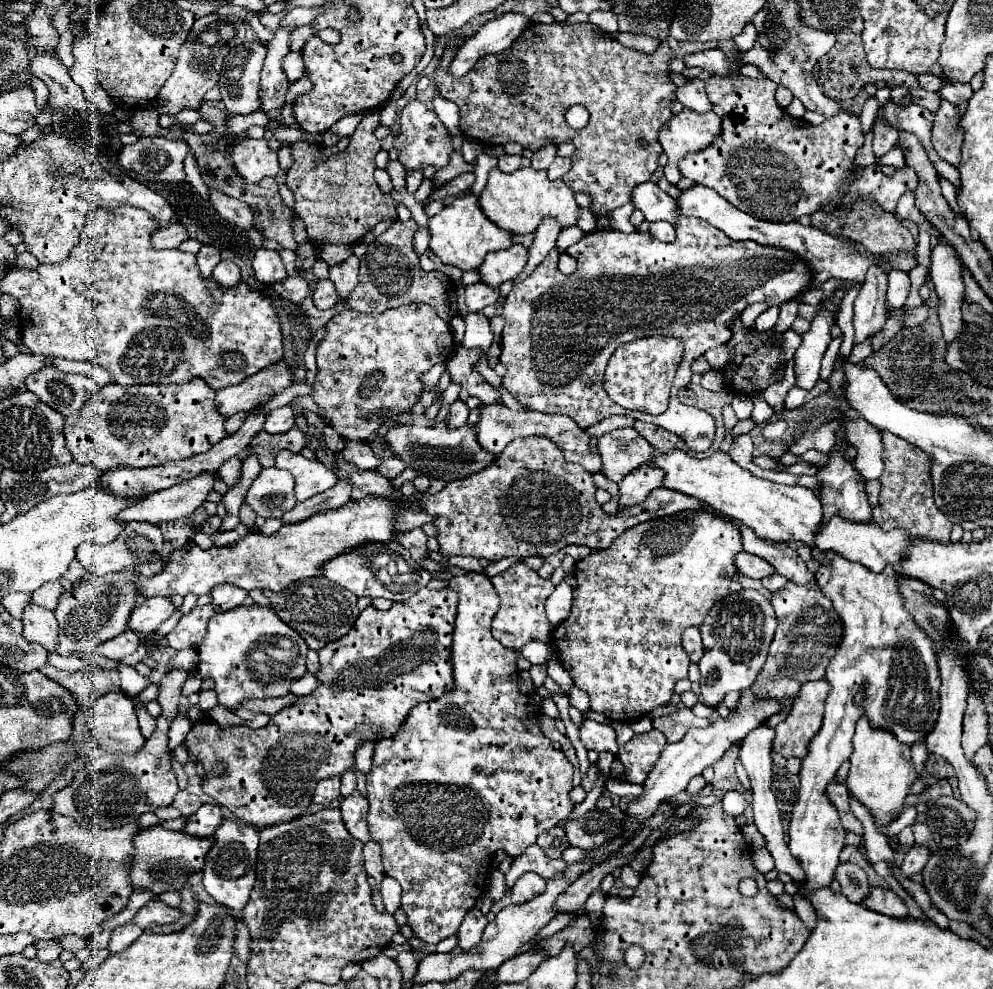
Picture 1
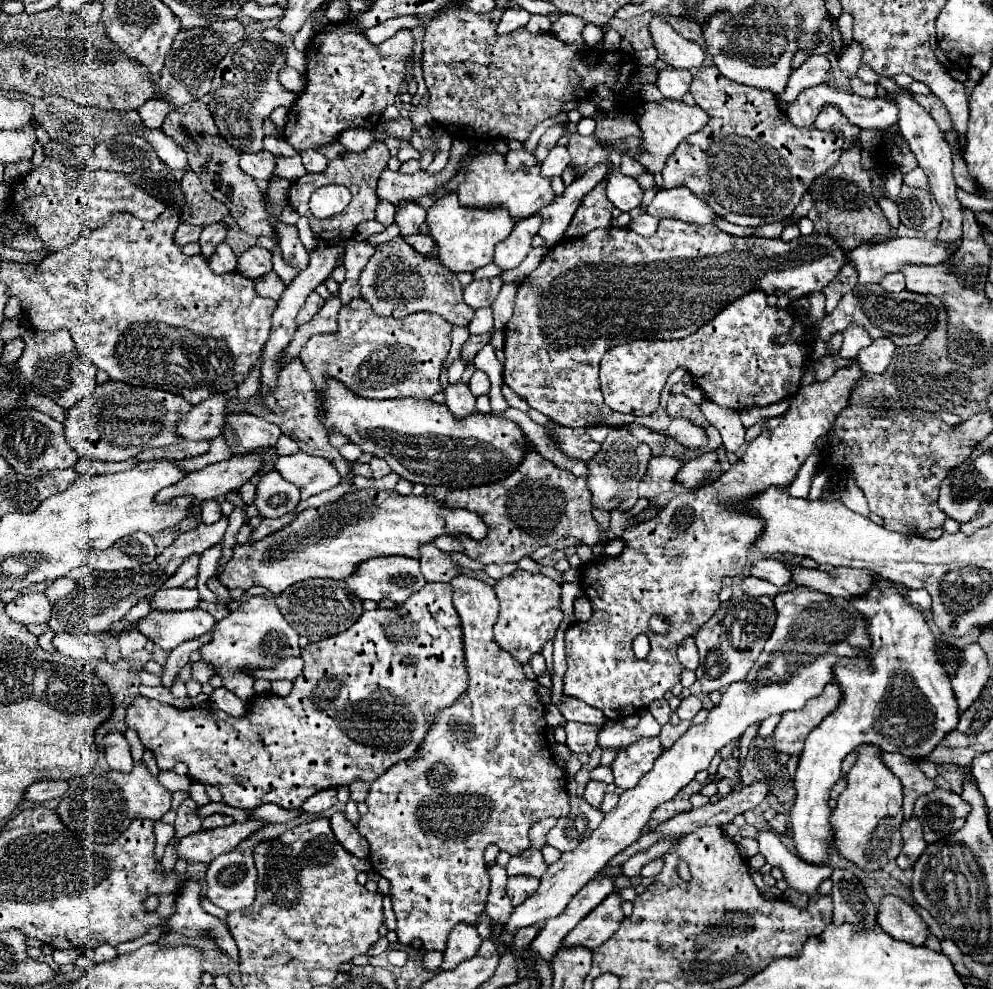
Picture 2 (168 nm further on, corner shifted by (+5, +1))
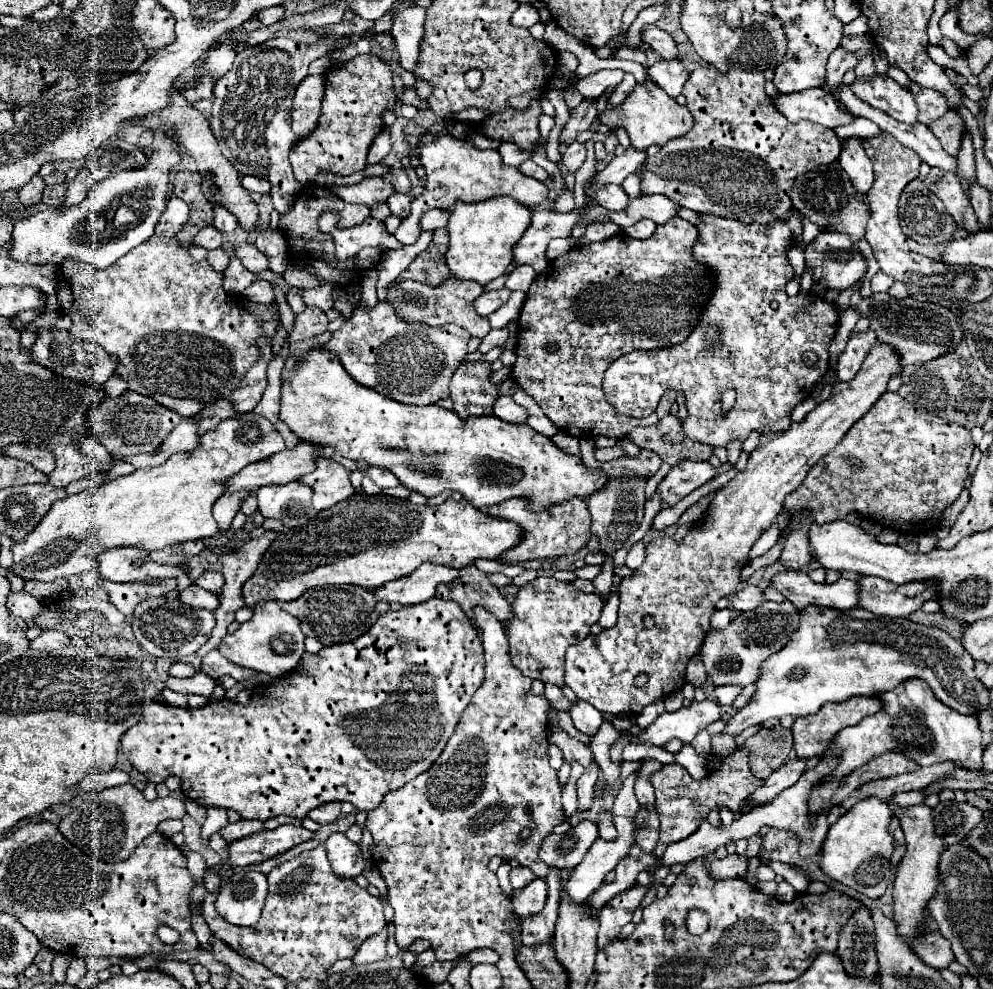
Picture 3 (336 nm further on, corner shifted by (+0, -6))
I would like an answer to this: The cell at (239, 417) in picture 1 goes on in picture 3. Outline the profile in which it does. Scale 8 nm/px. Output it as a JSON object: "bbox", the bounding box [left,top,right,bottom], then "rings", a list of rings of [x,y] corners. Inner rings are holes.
{"bbox":[95,461,135,486],"rings":[[[118,461],[113,465],[113,468],[109,472],[109,475],[105,480],[102,480],[99,484],[95,483],[95,486],[101,486],[117,477],[131,474],[135,471],[135,467],[127,462]]]}

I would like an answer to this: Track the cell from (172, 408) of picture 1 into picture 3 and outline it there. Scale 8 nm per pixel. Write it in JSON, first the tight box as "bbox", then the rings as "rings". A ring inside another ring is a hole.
{"bbox":[85,391,181,457],"rings":[[[127,391],[115,399],[101,401],[101,405],[97,405],[97,409],[87,415],[85,425],[99,437],[99,441],[111,455],[129,457],[139,453],[153,453],[177,427],[179,421],[181,415],[169,411],[169,407],[161,407],[159,403],[155,403],[155,399],[143,397],[135,391]]]}

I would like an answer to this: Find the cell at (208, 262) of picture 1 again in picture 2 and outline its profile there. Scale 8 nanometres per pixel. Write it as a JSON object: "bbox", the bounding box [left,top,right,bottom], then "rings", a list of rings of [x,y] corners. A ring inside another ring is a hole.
{"bbox":[200,222,226,258],"rings":[[[224,222],[210,224],[210,226],[206,226],[206,228],[202,230],[200,246],[202,246],[202,254],[204,254],[204,258],[208,258],[208,256],[214,252],[216,244],[220,244],[220,242],[224,240],[224,236],[226,236],[226,226],[224,226]]]}

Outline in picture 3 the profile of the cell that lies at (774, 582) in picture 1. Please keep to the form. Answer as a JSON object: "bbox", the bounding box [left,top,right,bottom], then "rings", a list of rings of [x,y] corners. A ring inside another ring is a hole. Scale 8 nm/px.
{"bbox":[731,585,765,611],"rings":[[[745,585],[731,597],[731,605],[737,611],[751,611],[751,609],[757,609],[761,603],[765,603],[765,597],[759,585]]]}

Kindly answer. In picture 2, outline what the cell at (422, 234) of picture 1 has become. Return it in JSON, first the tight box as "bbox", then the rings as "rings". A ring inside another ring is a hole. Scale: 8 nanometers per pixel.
{"bbox":[394,200,426,236],"rings":[[[404,200],[396,206],[396,214],[394,214],[394,222],[400,226],[402,236],[408,234],[418,234],[420,224],[426,220],[426,210],[422,206],[418,206],[416,202]]]}

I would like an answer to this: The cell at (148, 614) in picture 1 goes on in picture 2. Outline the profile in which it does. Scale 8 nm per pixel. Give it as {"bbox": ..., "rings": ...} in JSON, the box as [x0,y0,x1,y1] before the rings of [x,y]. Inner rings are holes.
{"bbox":[152,588,200,612],"rings":[[[170,588],[170,590],[158,590],[152,608],[162,612],[174,612],[174,610],[190,610],[196,608],[200,602],[200,594],[196,588]]]}

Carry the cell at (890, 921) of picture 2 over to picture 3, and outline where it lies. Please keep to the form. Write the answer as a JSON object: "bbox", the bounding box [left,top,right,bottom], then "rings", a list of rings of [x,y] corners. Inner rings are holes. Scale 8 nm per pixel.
{"bbox":[911,931,955,969],"rings":[[[925,931],[921,939],[911,939],[911,949],[923,963],[927,963],[933,969],[947,967],[955,959],[949,941],[943,939],[939,931]]]}

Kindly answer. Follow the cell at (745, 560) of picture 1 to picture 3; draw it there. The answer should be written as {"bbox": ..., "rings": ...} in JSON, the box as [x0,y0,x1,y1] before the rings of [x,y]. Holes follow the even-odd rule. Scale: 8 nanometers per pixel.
{"bbox":[771,569,857,609],"rings":[[[783,569],[775,573],[771,579],[771,587],[775,587],[779,593],[783,593],[797,609],[803,609],[807,605],[819,605],[821,609],[833,607],[833,609],[851,609],[857,607],[857,581],[839,579],[831,585],[813,583],[807,573],[803,571],[791,571]]]}

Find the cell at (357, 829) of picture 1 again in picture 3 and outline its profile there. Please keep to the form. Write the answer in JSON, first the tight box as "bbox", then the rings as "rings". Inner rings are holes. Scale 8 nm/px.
{"bbox":[325,833,367,877],"rings":[[[333,833],[325,841],[325,847],[331,867],[339,877],[357,877],[367,865],[367,859],[361,855],[361,847],[349,841],[345,833]]]}

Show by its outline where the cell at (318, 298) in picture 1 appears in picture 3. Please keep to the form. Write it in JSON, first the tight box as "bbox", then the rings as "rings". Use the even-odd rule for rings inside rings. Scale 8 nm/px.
{"bbox":[289,307,329,341],"rings":[[[307,307],[295,317],[295,327],[289,335],[289,341],[303,341],[307,337],[315,337],[327,329],[327,323],[329,321],[319,307]]]}

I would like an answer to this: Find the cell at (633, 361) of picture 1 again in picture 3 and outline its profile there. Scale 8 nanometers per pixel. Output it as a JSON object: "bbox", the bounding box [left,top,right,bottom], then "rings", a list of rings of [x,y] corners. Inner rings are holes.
{"bbox":[603,215,839,447],"rings":[[[701,215],[701,225],[697,229],[699,241],[693,253],[717,273],[717,291],[713,291],[709,305],[703,311],[703,321],[681,345],[653,351],[633,351],[615,359],[605,371],[603,391],[605,399],[617,413],[637,419],[649,417],[657,409],[661,395],[667,389],[683,391],[688,411],[683,422],[685,434],[690,439],[697,439],[699,443],[725,447],[731,439],[745,441],[751,431],[783,431],[791,425],[791,411],[795,405],[813,393],[815,383],[829,369],[829,343],[837,333],[839,313],[833,303],[821,297],[801,293],[797,297],[789,297],[785,293],[787,281],[795,277],[793,267],[785,255],[785,249],[793,245],[791,229],[785,221],[775,221],[771,225],[743,225],[735,219]],[[807,351],[817,355],[815,365],[805,363],[803,355]],[[729,389],[737,393],[737,399],[733,409],[725,413],[721,407],[721,395]]]}

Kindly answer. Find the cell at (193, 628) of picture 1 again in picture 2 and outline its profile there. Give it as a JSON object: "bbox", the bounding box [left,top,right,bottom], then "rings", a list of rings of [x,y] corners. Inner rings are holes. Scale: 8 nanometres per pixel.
{"bbox":[136,608,214,648],"rings":[[[194,608],[182,612],[156,612],[152,610],[148,616],[140,618],[136,628],[156,642],[160,648],[176,648],[178,644],[192,640],[214,626],[212,614]]]}

